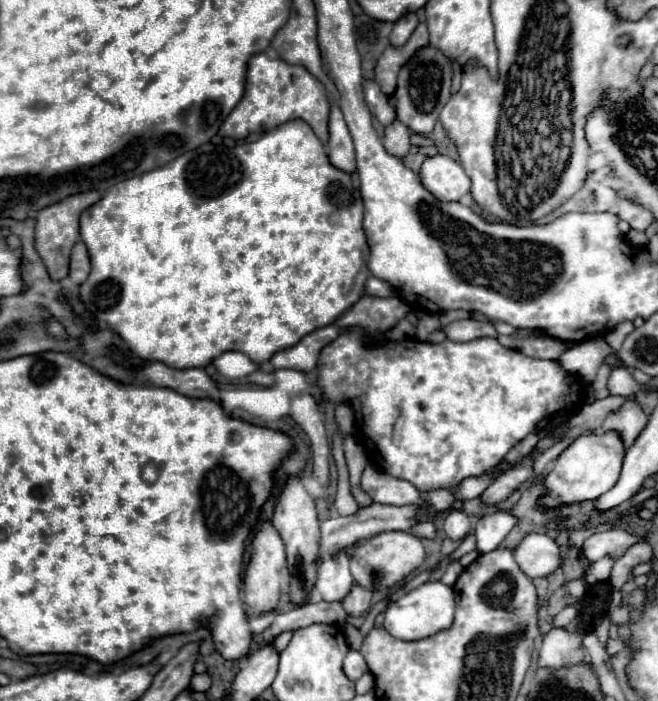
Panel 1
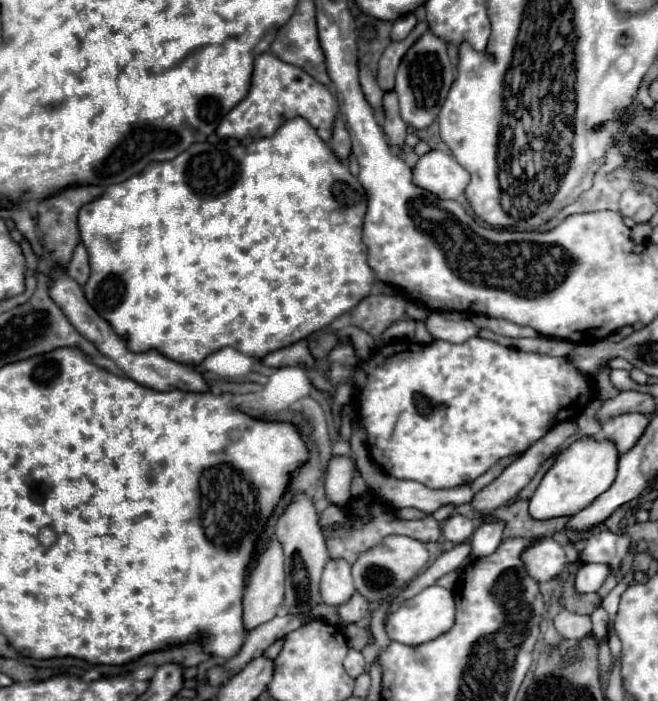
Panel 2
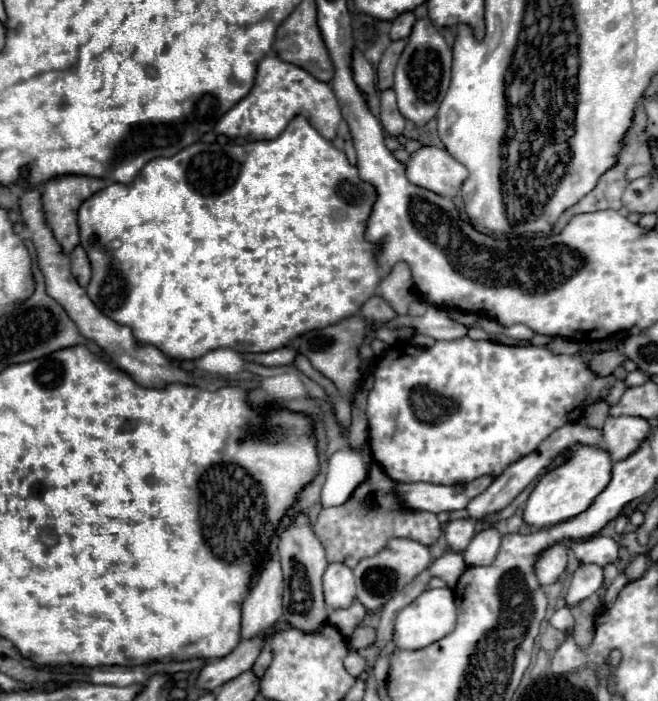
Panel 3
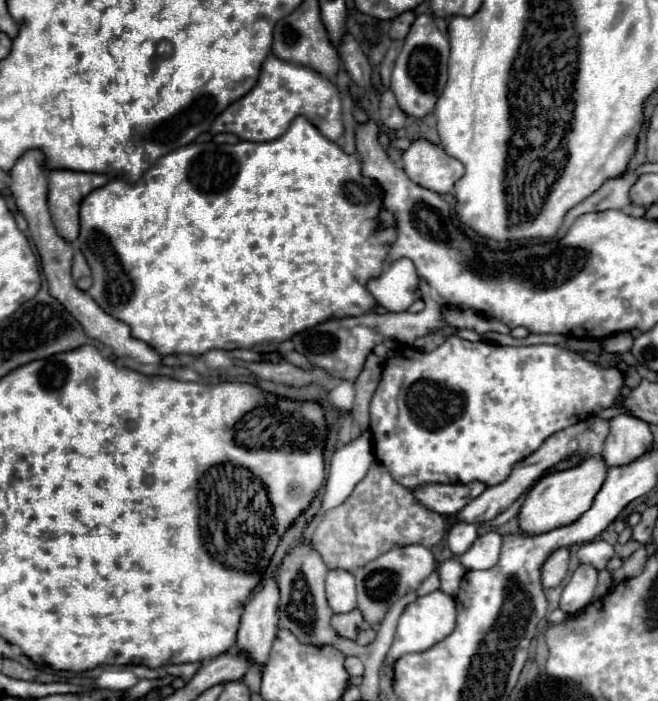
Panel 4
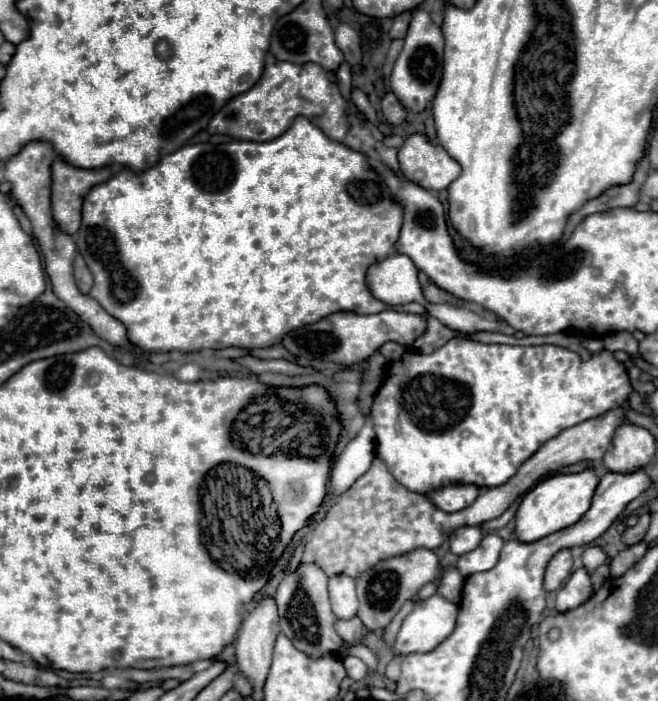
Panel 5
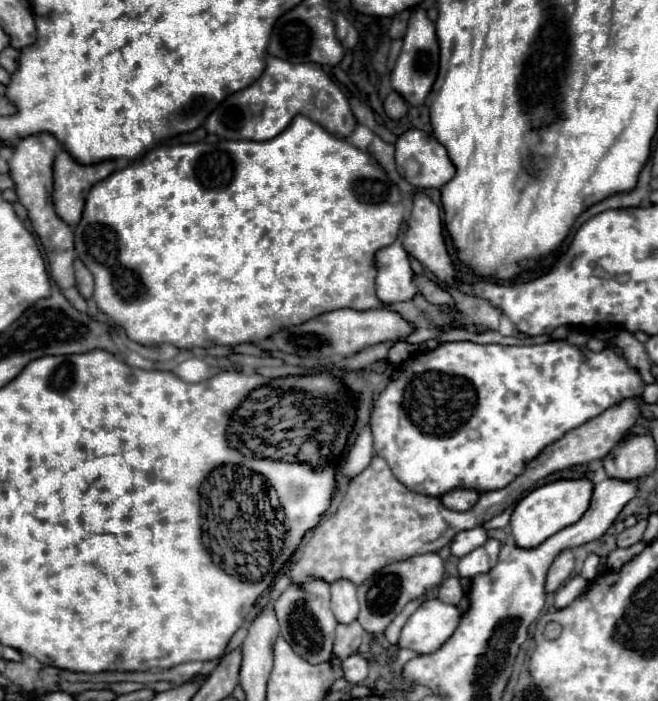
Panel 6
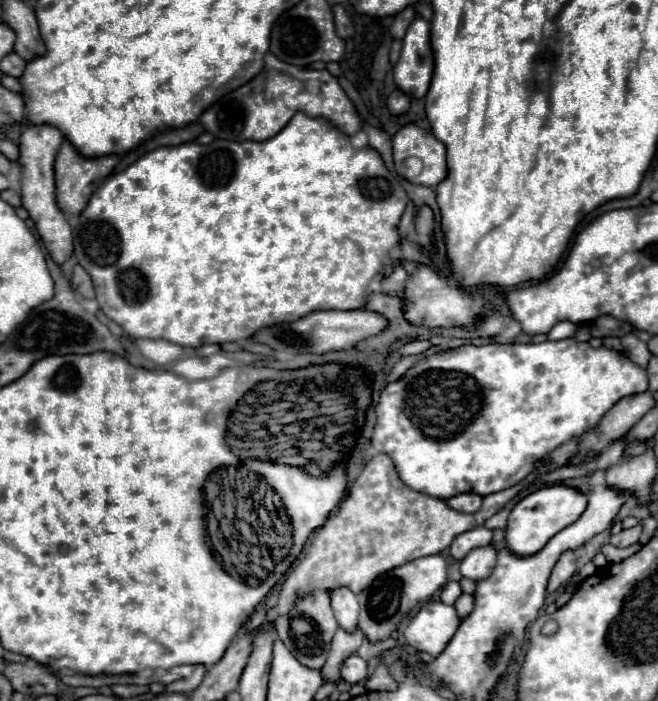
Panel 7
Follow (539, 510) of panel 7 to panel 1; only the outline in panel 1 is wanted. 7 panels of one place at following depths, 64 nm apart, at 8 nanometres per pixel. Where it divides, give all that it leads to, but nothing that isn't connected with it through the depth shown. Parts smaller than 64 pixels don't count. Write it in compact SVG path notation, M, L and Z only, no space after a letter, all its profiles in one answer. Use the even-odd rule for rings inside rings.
M592 432L576 438L554 462L554 468L544 480L544 496L540 504L544 508L554 508L568 502L582 502L582 500L596 500L604 492L608 492L616 480L620 478L620 464L624 460L626 446L620 440L618 432Z

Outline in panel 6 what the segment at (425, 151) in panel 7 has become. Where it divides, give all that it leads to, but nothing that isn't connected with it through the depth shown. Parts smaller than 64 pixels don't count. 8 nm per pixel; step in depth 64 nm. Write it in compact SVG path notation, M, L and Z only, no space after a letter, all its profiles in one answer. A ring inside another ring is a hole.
M408 130L396 142L396 166L416 188L442 188L456 176L446 148L422 130Z

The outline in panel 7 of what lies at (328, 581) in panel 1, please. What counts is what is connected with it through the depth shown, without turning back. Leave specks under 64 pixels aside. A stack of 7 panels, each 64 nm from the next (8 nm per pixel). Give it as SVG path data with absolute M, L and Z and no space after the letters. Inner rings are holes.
M334 588L332 590L332 610L338 624L352 632L358 624L358 598L350 588Z

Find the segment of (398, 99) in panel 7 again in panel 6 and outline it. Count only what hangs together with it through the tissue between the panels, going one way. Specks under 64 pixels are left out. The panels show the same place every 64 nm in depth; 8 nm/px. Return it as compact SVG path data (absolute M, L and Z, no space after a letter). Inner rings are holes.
M390 92L390 94L386 96L386 100L384 100L384 112L386 112L388 118L400 120L400 118L408 112L408 104L402 100L400 94Z

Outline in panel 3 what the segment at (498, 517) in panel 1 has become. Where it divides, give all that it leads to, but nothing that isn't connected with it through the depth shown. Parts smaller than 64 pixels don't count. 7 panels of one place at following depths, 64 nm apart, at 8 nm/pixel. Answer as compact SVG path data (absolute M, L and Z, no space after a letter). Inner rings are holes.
M486 528L478 532L468 548L464 550L464 560L468 566L484 566L490 564L496 558L498 546L500 546L500 532L496 528Z

